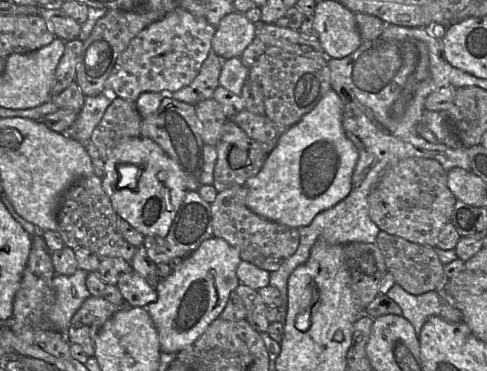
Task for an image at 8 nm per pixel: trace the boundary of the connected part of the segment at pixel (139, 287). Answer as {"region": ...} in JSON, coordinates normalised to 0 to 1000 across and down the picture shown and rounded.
{"region":[[[275,728],[248,741],[238,768],[251,790],[259,822],[300,827],[324,806],[320,776]]]}

